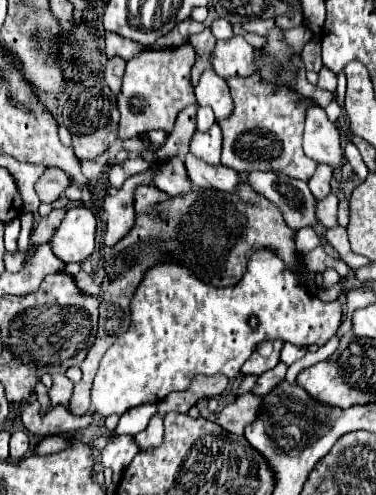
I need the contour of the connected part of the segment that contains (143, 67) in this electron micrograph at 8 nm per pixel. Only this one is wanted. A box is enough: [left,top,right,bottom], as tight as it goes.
[117,44,197,140]

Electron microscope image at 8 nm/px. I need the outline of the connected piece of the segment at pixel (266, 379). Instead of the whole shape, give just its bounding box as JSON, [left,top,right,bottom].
[253,362,287,396]

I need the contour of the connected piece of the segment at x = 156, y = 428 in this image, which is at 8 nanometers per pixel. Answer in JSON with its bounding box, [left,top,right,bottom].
[135,414,163,450]

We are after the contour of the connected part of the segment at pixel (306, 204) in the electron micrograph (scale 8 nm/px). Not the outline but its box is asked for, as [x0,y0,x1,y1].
[247,172,329,244]

